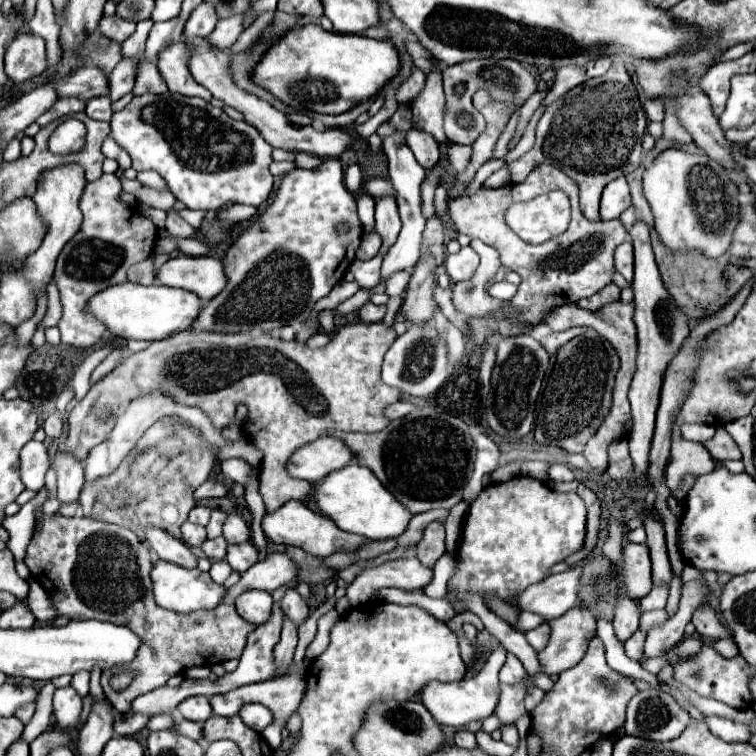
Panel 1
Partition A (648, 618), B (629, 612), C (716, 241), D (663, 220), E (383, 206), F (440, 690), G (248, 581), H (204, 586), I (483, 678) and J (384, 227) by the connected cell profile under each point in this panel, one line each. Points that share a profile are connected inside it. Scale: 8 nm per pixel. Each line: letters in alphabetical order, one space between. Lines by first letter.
A
B
C D
E J
F I
G
H

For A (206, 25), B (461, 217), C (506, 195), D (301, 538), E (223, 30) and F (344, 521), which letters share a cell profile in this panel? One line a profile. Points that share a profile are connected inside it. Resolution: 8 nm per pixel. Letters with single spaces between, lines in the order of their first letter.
A
B C
D
E
F

